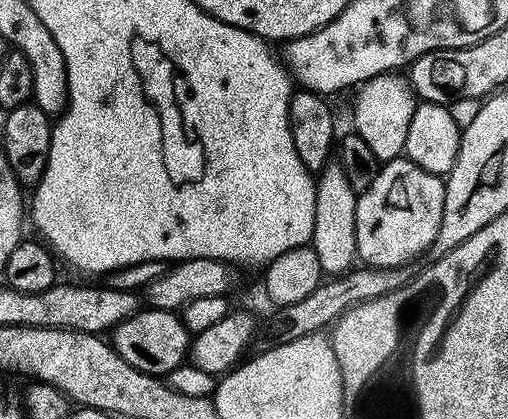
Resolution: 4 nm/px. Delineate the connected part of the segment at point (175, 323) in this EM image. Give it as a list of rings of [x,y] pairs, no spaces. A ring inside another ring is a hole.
[[[155,308],[140,309],[134,315],[116,324],[112,329],[111,345],[123,360],[137,371],[167,376],[180,369],[188,357],[191,335],[184,319],[174,311]]]

